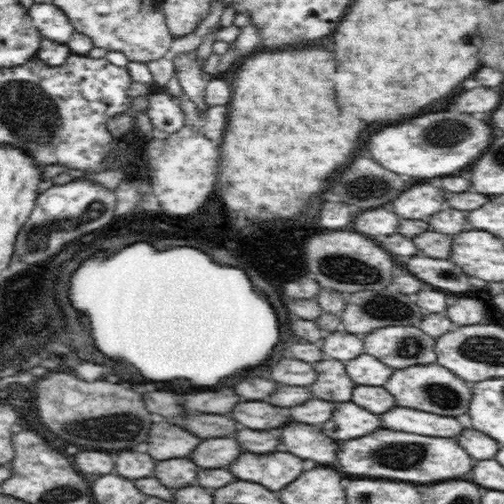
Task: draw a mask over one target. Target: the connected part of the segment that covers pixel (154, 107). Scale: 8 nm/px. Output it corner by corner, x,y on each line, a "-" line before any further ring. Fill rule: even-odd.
170,93
149,94
147,109
153,127
167,133
177,133
188,124
184,107

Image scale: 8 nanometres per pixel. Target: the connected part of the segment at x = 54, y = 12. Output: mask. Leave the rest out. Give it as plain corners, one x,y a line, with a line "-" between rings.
33,4
27,14
37,28
41,39
56,42
58,45
64,44
64,46
70,42
74,28
70,20
62,14
62,10
54,8
54,4
52,6

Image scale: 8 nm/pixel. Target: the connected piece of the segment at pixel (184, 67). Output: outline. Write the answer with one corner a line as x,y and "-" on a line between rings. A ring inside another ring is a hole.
193,52
180,56
176,60
176,65
179,84
186,89
192,102
196,102
198,116
204,116
210,110
210,104
206,104
206,98
204,98
204,88
209,82
208,77
202,75
200,70
202,67
193,60

